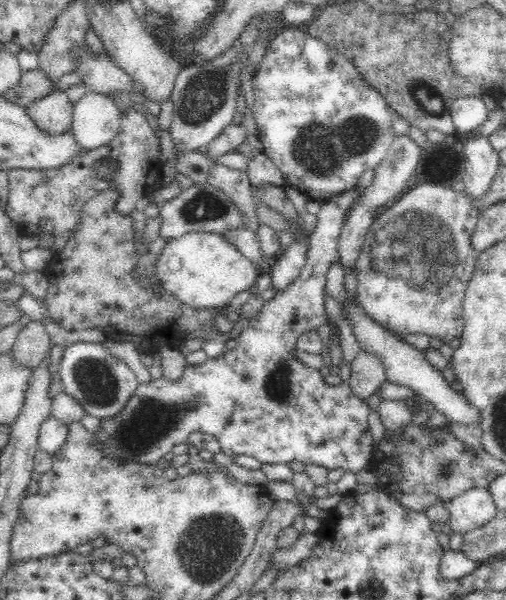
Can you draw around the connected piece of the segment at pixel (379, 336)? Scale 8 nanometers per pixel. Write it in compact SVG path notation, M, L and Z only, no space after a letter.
M348 292L344 295L341 305L343 319L347 319L350 327L353 329L352 335L356 338L356 343L360 346L360 351L372 353L376 356L386 375L389 383L406 387L410 392L420 396L422 402L432 405L434 412L442 414L446 422L456 424L456 426L470 426L481 428L482 417L480 411L476 409L462 392L456 392L452 389L451 383L448 383L442 376L441 370L431 365L426 358L424 351L420 351L401 336L392 334L388 328L380 325L370 314L364 310L357 296L350 296Z

